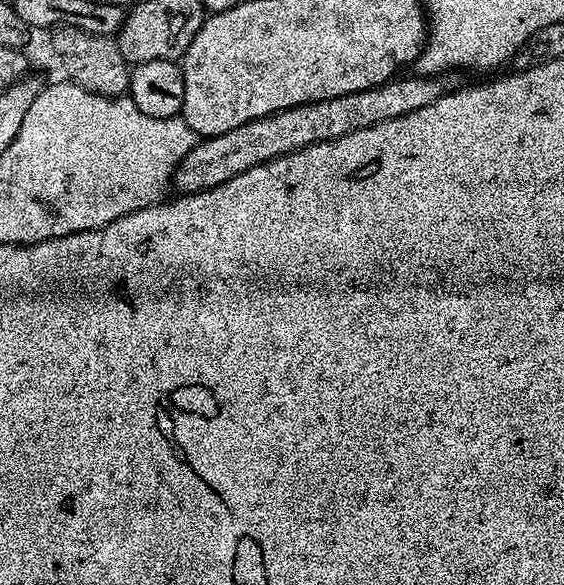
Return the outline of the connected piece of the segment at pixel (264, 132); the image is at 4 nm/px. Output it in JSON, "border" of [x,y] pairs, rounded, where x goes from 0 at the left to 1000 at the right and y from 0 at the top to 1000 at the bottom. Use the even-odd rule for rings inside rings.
{"border":[[[704,130],[661,152],[628,156],[628,162],[599,162],[592,169],[502,186],[443,210],[429,210],[429,217],[415,217],[415,224],[360,236],[330,265],[330,272],[323,272],[305,301],[305,316],[314,323],[310,328],[319,333],[356,330],[372,320],[387,320],[415,306],[415,299],[443,292],[443,285],[457,285],[509,262],[621,231],[621,224],[642,224],[642,217],[663,217],[663,210],[677,210],[684,203],[727,197],[727,190],[741,190],[741,183],[755,183],[755,176],[770,176],[791,157],[780,132],[716,130]]]}

